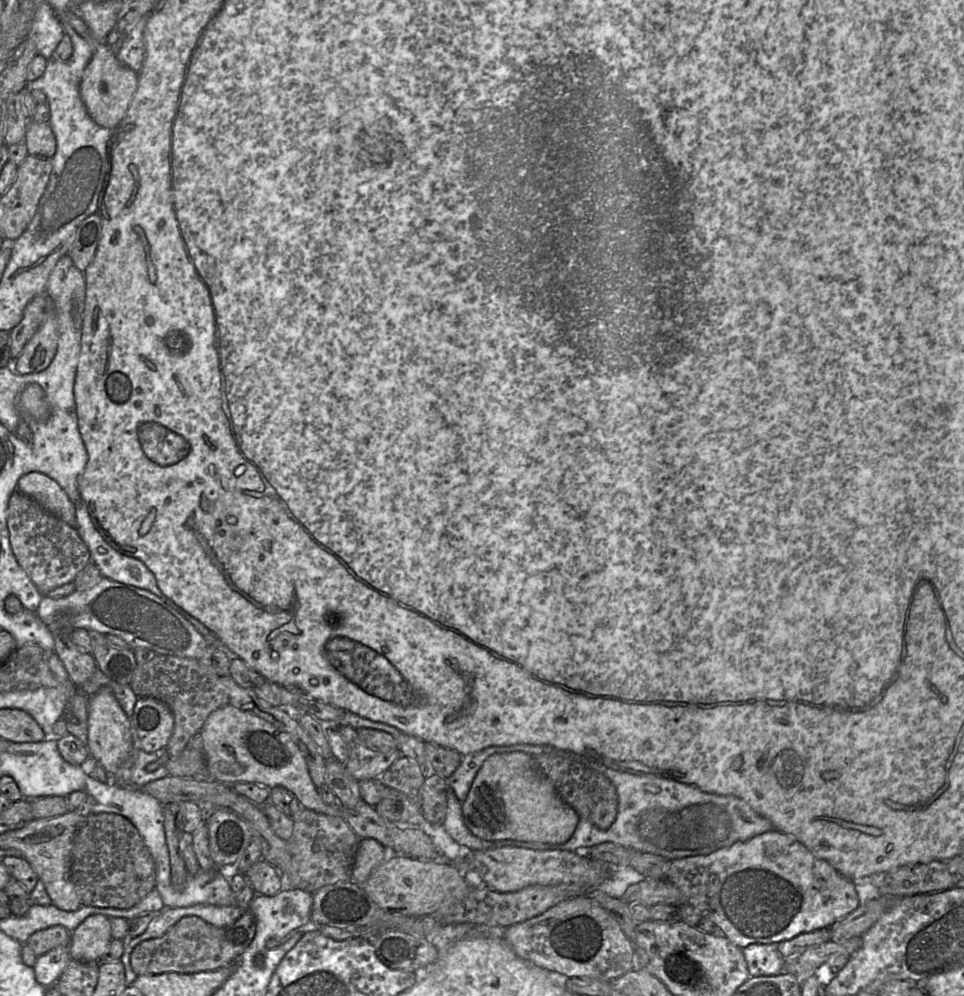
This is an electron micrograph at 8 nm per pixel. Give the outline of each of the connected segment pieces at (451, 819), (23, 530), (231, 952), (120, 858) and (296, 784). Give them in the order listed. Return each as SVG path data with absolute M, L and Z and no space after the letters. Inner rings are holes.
M448 787L447 813L443 826L447 833L460 845L467 846L471 850L482 850L499 847L533 848L535 850L552 850L557 844L539 842L524 842L517 840L484 840L475 836L465 825L462 814L462 802Z
M15 491L9 499L7 527L17 562L43 595L74 582L78 573L92 562L89 549L75 527L51 514L20 491Z
M242 909L241 917L228 927L218 928L197 916L185 916L163 936L138 944L130 956L130 965L137 976L163 973L194 974L215 971L234 962L253 941L256 919L252 911Z
M116 813L89 815L72 846L71 881L84 906L128 909L156 886L155 863L137 828Z
M226 705L216 709L208 716L199 733L203 741L209 779L229 786L238 782L256 783L270 789L281 786L292 792L303 808L329 816L343 817L342 807L339 803L337 805L327 805L321 799L310 777L304 756L292 737L288 733L280 731L271 723L249 711ZM238 765L243 766L243 771L240 773L235 772Z

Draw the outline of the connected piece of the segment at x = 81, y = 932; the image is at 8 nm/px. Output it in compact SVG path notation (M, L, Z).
M90 915L71 932L69 955L75 961L98 962L111 940L110 918Z

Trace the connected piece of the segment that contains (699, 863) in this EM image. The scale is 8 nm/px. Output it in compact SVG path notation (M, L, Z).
M775 829L755 836L747 841L737 842L730 847L719 849L711 854L671 860L665 880L676 886L684 895L687 903L699 910L704 919L712 921L718 927L719 934L723 935L731 943L742 949L750 944L778 944L803 933L829 928L852 913L860 905L855 890L855 882L840 874L827 861L816 857L807 847L792 835L784 834Z

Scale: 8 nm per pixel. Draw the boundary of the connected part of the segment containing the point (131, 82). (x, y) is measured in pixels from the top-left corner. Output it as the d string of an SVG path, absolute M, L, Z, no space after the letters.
M77 9L69 13L59 13L62 25L69 23L93 48L94 52L86 66L80 83L80 95L91 118L99 126L115 129L125 118L127 110L137 90L139 73L122 64L114 50L98 41L79 17Z

